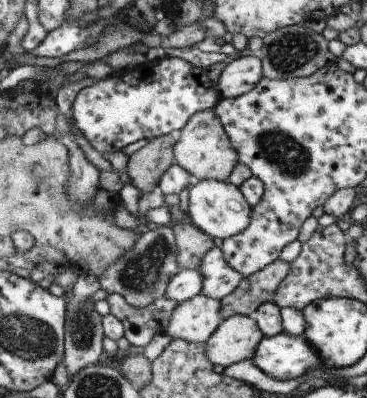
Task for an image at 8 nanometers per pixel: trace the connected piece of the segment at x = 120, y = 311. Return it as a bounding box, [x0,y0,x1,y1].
[107,293,177,350]

